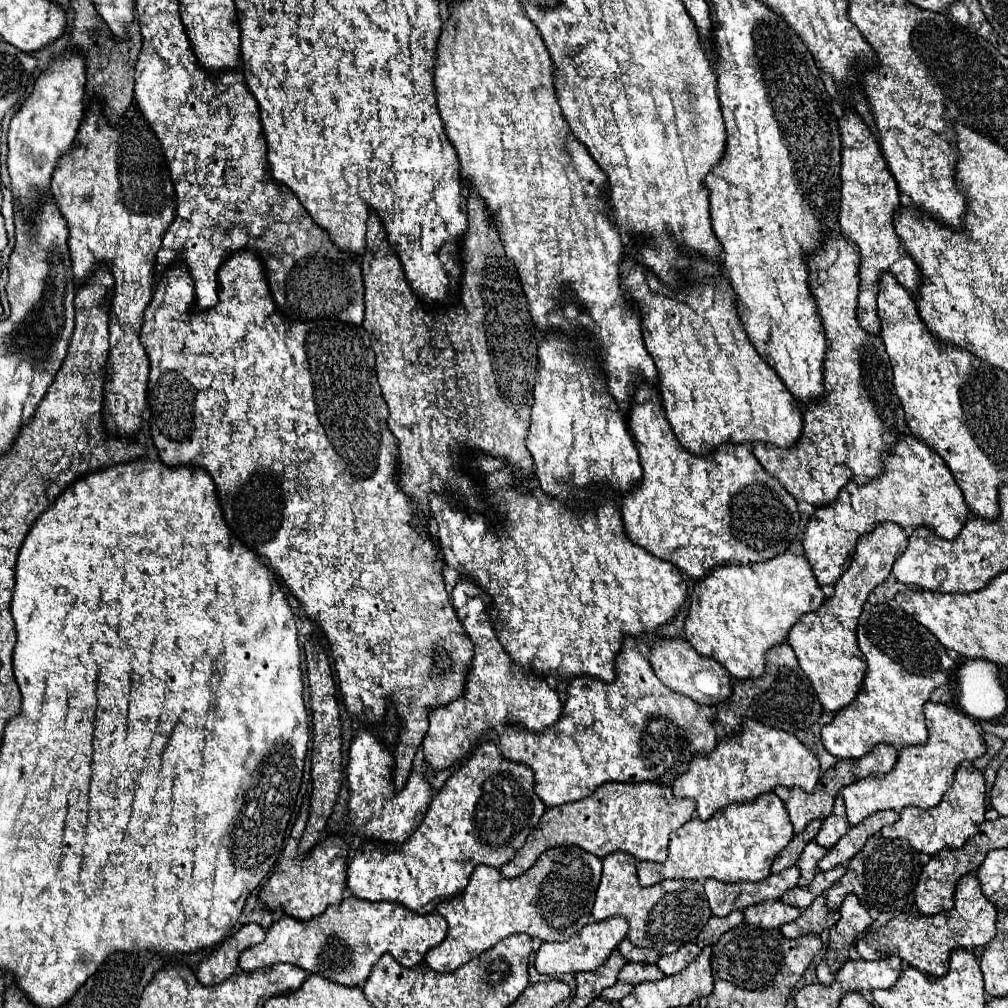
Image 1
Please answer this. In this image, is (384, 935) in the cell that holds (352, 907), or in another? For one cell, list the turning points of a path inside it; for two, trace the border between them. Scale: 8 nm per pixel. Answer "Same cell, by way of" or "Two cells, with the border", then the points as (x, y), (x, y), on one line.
Same cell, by way of (374, 923)

